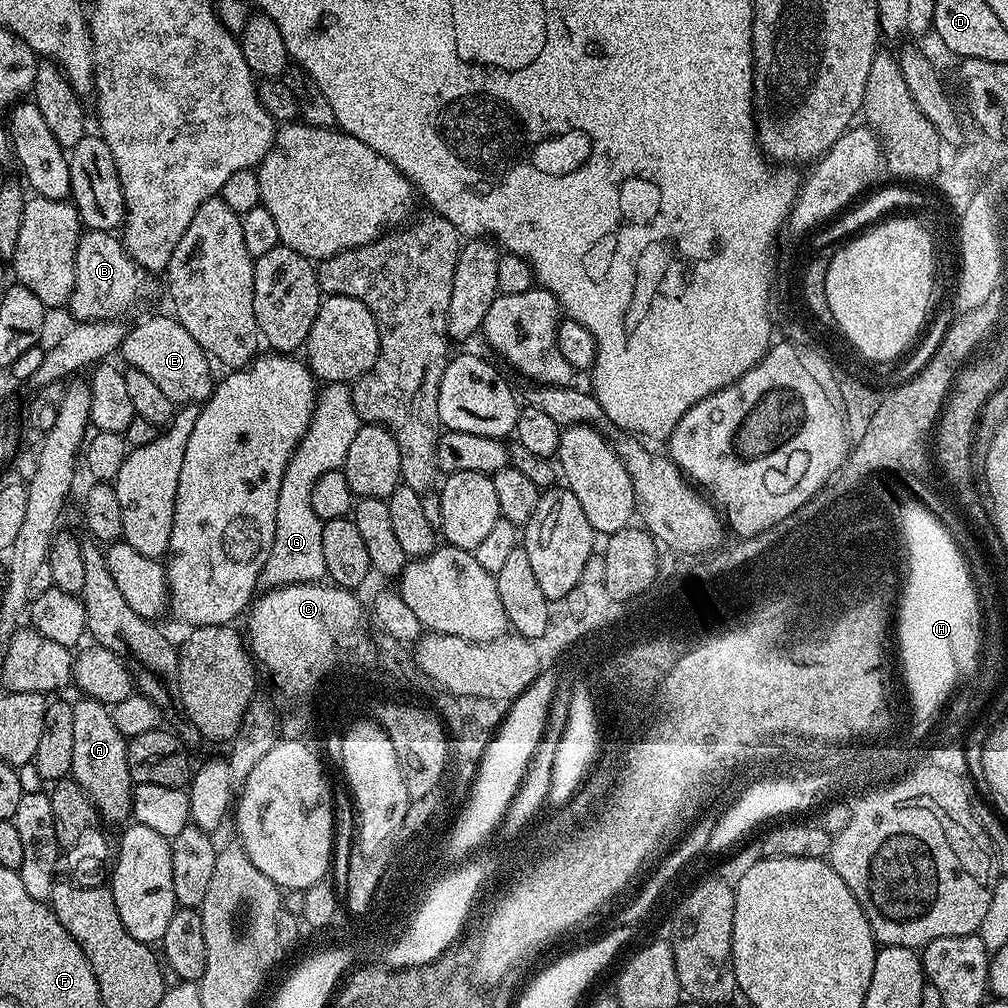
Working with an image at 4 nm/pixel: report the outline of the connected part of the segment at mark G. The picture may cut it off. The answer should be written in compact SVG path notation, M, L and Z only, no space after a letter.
M324 384L316 398L316 408L304 437L296 443L296 448L288 459L282 474L282 486L278 490L278 514L274 526L274 546L270 546L270 558L262 566L259 587L264 590L320 582L328 575L326 557L322 554L322 530L324 521L314 514L310 506L310 490L322 474L343 469L350 442L358 434L361 418L354 410L352 389L348 384Z

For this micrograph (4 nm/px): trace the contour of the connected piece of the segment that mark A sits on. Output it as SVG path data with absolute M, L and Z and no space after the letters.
M80 698L80 701L72 704L72 709L74 710L74 762L70 773L71 779L90 798L90 802L100 813L101 821L109 825L110 823L123 825L132 815L134 787L128 769L128 740L114 726L114 718L109 705L102 703L101 700Z

